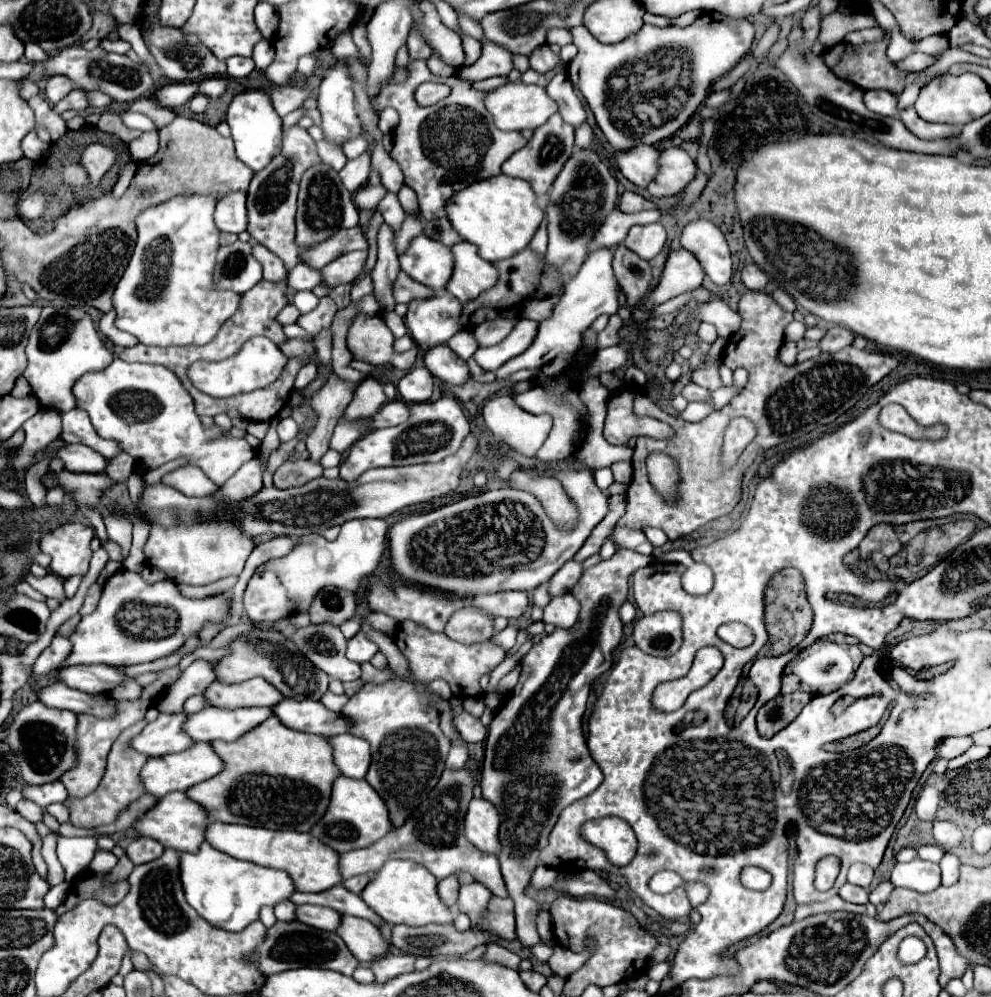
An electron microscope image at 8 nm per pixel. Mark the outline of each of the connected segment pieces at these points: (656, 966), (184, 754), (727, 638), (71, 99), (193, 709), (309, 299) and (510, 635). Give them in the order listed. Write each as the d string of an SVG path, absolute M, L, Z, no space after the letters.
M663 961L663 963L653 963L647 975L649 975L649 979L661 981L661 979L663 979L663 977L669 973L669 969L671 969L671 965L669 965L667 961Z
M195 743L191 749L181 751L181 753L173 753L173 755L165 755L165 757L151 757L145 763L145 767L141 769L141 779L145 783L147 793L161 799L173 791L187 791L189 787L193 787L201 781L207 781L221 771L223 771L223 761L213 751L213 747L209 743Z
M725 623L725 625L719 627L717 635L725 643L729 643L733 647L739 647L739 649L749 647L753 643L753 637L755 637L753 631L747 625L743 625L743 623Z
M81 89L71 91L69 97L65 97L63 101L59 101L59 103L55 105L55 113L59 113L59 115L61 115L63 111L67 111L67 109L75 109L75 111L79 111L79 113L83 113L85 109L89 109L87 97L85 97L85 93L83 93Z
M194 695L189 697L184 703L184 710L187 713L196 713L210 704L202 695Z
M299 291L293 297L293 305L301 311L301 313L309 313L311 309L315 309L319 305L319 299L311 293L311 291Z
M507 625L503 631L499 631L499 633L493 635L493 641L497 641L497 643L499 643L501 647L505 647L505 649L511 649L511 647L515 645L517 633L519 633L519 629L517 629L515 625Z

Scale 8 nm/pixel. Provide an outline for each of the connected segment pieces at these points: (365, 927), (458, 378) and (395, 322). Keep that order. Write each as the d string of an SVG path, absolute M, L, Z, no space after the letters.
M343 915L337 935L347 943L351 953L363 961L375 961L387 953L389 941L383 939L381 931L367 919Z
M437 345L437 349L429 349L425 353L425 367L433 373L433 377L441 379L449 385L463 385L469 379L469 367L463 359L459 359L447 345Z
M387 313L387 315L383 317L383 321L385 321L385 325L391 329L391 333L393 333L397 339L407 333L407 327L405 327L403 317L399 317L397 313Z

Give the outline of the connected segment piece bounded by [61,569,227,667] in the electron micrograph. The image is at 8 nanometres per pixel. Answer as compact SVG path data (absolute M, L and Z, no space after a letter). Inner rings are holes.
M117 571L107 579L97 611L81 617L75 631L69 635L73 645L61 667L81 663L105 665L137 665L155 661L177 651L191 633L199 633L205 621L223 621L227 615L227 595L207 599L187 599L179 593L173 581L147 583L139 573ZM119 611L129 613L129 633L119 625Z

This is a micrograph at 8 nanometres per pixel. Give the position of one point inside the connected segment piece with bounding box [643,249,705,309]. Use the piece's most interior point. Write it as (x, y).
(682, 272)

